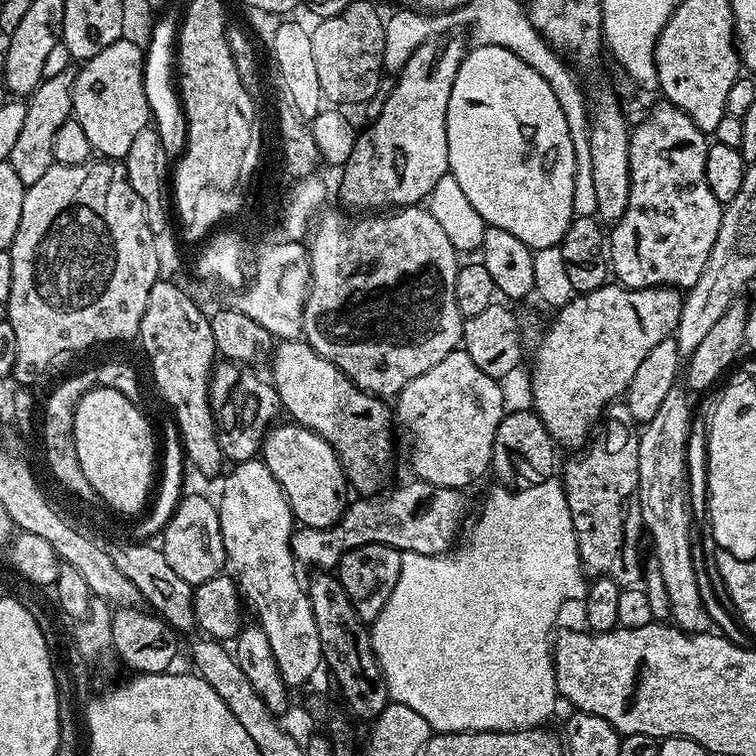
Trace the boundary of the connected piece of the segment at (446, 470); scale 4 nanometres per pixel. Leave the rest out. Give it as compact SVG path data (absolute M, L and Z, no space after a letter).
M457 350L446 354L438 366L430 366L426 374L418 374L414 382L406 382L404 389L394 400L394 412L416 441L408 448L408 460L412 463L411 475L425 480L435 488L458 488L468 490L475 480L483 478L492 468L492 443L498 434L506 405L501 381L490 378L490 374L478 370L470 354Z

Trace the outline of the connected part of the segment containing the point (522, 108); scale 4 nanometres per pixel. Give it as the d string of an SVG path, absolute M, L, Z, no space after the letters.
M478 44L471 50L465 51L464 61L458 66L458 74L454 78L454 86L450 90L450 106L446 106L446 142L448 143L448 170L462 186L466 198L470 198L470 206L478 210L485 225L501 228L514 234L514 238L526 242L526 246L533 250L554 248L559 245L563 235L570 226L574 213L574 178L576 177L576 151L574 141L570 138L570 126L566 122L566 114L562 114L562 106L558 106L558 98L554 90L546 83L546 78L534 70L534 66L526 66L518 54L508 48L493 44Z

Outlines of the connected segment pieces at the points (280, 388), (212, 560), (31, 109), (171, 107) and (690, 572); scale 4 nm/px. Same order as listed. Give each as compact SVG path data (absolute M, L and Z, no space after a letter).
M303 339L281 340L270 356L270 381L281 398L285 413L295 423L314 430L334 450L351 487L360 494L376 494L380 488L380 467L392 456L394 412L383 399L362 392L334 362L319 356Z
M188 496L179 501L175 512L162 531L162 551L166 562L193 586L221 575L225 571L227 552L223 548L217 505L204 496Z
M69 70L54 78L41 80L31 96L27 97L26 118L7 159L26 186L38 182L38 178L42 178L42 174L46 174L46 170L50 170L54 163L54 138L58 134L58 126L72 116L72 87L75 81L76 72Z
M172 6L166 9L163 15L160 14L155 19L152 38L149 46L145 48L144 57L143 88L146 90L149 113L162 146L170 158L182 156L187 144L187 120L183 114L175 80L175 53L182 20L183 11L179 7Z
M677 386L666 394L658 414L650 418L639 433L638 442L638 482L640 483L640 513L644 519L644 528L652 535L652 544L656 547L654 558L658 562L658 570L662 570L662 582L666 582L666 594L670 594L672 607L671 619L681 632L709 631L710 621L702 606L702 598L698 594L698 578L694 578L694 562L692 561L692 516L688 513L688 435L692 432L692 404L688 401L690 392L687 387Z

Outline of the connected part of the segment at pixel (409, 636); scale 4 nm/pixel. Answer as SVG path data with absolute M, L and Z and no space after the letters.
M532 482L528 488L520 488L517 492L511 492L508 488L496 488L484 500L484 505L480 508L480 517L477 518L476 524L469 523L466 531L463 533L462 541L464 544L457 543L455 547L447 552L441 552L438 556L430 554L414 554L413 552L403 553L404 561L402 562L402 570L398 574L398 582L394 586L394 594L390 594L390 598L386 602L386 606L382 606L382 614L378 614L376 620L371 621L370 631L372 633L372 649L376 655L376 660L380 664L380 669L384 675L384 681L388 687L388 699L391 703L401 704L402 706L410 706L410 710L422 714L422 718L426 718L426 722L432 728L433 733L442 732L517 732L523 728L536 728L545 723L544 719L548 715L552 716L556 711L556 700L558 693L556 690L556 671L554 670L554 662L552 661L552 645L554 629L557 627L558 612L562 604L567 599L579 597L586 588L586 576L580 566L580 555L578 554L578 542L574 534L574 522L570 518L570 506L566 506L566 494L564 493L564 485L560 482Z

